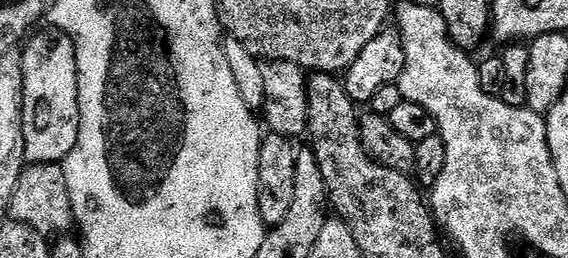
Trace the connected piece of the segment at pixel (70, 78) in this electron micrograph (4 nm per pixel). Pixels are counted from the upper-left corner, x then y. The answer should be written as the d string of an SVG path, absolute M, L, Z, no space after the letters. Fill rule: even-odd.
M37 31L22 48L22 138L24 158L29 165L63 162L70 150L74 150L80 129L78 66L74 42L65 32L47 31Z

